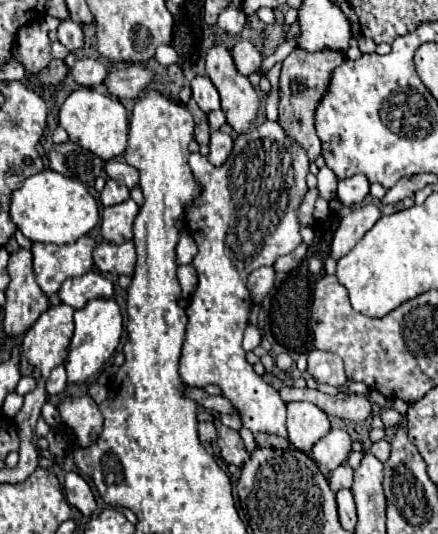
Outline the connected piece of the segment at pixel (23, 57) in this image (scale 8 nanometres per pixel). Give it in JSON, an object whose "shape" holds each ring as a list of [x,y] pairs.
{"shape":[[[53,16],[41,21],[25,24],[17,32],[17,60],[25,66],[27,74],[39,74],[49,66],[51,42],[48,33],[61,24],[61,20]]]}

